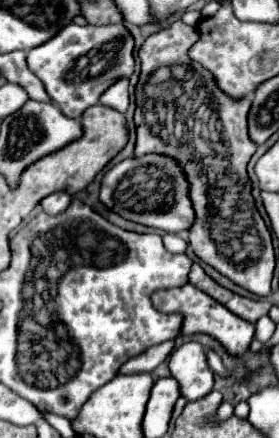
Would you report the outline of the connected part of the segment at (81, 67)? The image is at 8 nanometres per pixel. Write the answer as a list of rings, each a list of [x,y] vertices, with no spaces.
[[[70,24],[54,38],[38,48],[32,48],[26,56],[28,68],[42,80],[48,96],[58,108],[70,116],[80,118],[84,110],[98,104],[100,94],[112,86],[118,78],[128,78],[134,72],[134,40],[124,24],[108,26],[78,26]]]

